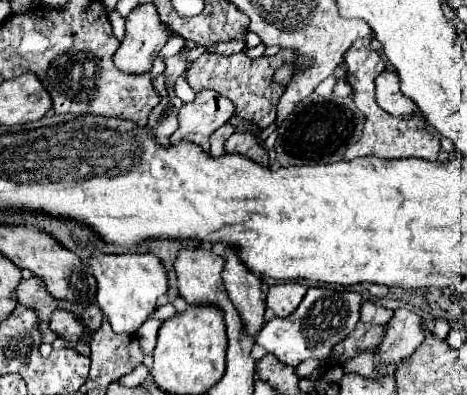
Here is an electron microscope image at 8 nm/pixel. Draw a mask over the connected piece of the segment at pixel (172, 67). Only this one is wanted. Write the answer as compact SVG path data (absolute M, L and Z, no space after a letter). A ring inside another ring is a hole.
M181 51L177 55L164 60L166 64L166 71L164 72L166 78L165 84L170 85L167 89L169 96L175 95L175 82L173 79L177 79L179 76L183 75L188 67L188 64L185 62L185 56L181 54L184 54L184 52Z

